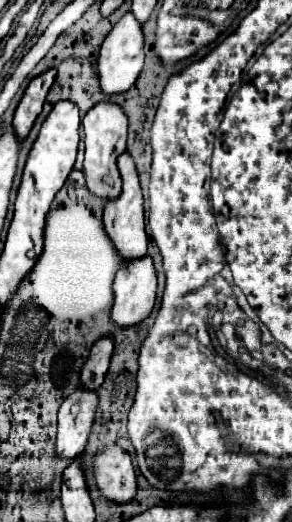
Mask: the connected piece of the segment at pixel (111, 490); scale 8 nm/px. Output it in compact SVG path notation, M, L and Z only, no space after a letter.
M106 445L94 453L92 475L102 495L116 505L136 499L136 471L130 455L118 445Z

